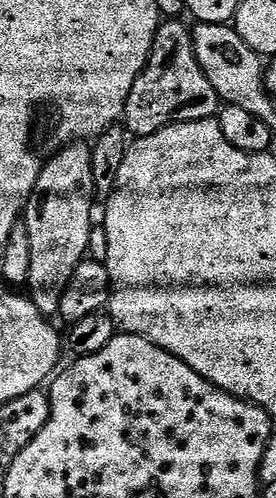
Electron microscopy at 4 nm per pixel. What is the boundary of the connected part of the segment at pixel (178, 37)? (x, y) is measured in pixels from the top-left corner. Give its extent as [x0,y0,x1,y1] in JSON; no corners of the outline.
[122,20,222,139]

